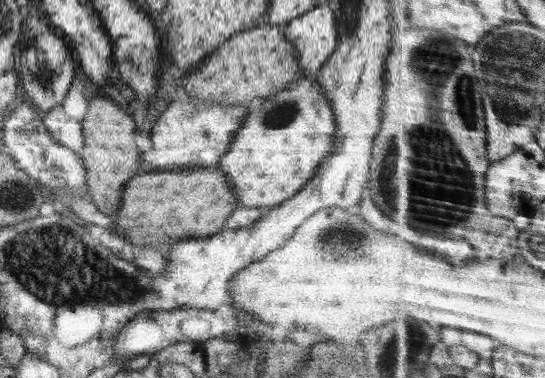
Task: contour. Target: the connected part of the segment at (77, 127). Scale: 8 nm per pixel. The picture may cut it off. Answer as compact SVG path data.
M62 106L52 108L50 112L42 116L47 132L54 141L71 150L81 150L84 145L82 124L77 120L71 120L64 112Z

